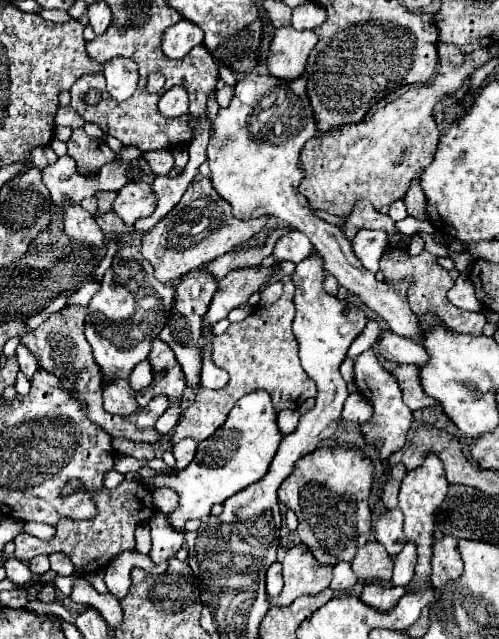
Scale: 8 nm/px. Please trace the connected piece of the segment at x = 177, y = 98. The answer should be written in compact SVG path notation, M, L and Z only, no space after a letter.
M172 87L160 99L160 111L166 117L178 117L188 113L188 93L182 87Z

